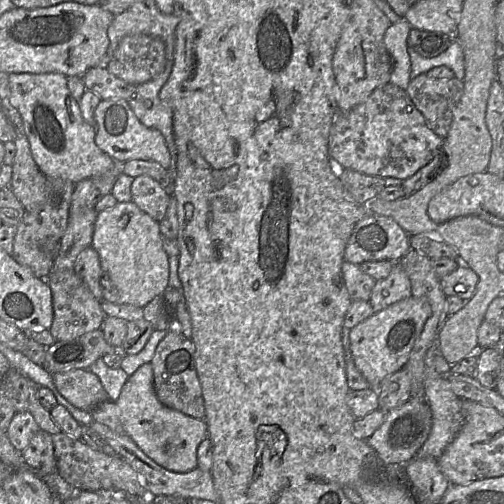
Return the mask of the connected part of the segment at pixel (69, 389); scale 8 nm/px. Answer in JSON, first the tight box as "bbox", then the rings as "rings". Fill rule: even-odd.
{"bbox":[53,369,109,411],"rings":[[[75,369],[53,375],[57,391],[73,406],[91,411],[97,405],[109,401],[99,377],[89,369]]]}

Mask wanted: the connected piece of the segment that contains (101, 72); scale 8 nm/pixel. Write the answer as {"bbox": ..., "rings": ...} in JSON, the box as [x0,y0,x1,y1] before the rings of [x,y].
{"bbox":[82,67,137,100],"rings":[[[105,67],[89,69],[82,75],[86,91],[96,93],[101,100],[121,98],[129,100],[137,85],[132,85],[113,76]]]}

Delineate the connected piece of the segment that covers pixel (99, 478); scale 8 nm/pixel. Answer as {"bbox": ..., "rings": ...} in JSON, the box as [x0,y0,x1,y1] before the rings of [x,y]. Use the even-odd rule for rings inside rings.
{"bbox":[52,431,147,498],"rings":[[[61,431],[52,437],[58,473],[73,487],[126,492],[134,498],[147,498],[147,490],[138,474],[121,457],[96,451],[81,440],[74,439]]]}

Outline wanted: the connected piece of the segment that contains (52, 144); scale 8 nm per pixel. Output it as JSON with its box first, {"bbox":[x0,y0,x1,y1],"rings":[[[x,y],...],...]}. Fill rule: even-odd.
{"bbox":[7,73,116,184],"rings":[[[10,73],[7,79],[10,103],[21,116],[33,160],[46,177],[58,177],[76,184],[113,168],[116,161],[95,144],[94,125],[89,125],[82,117],[65,75]]]}

